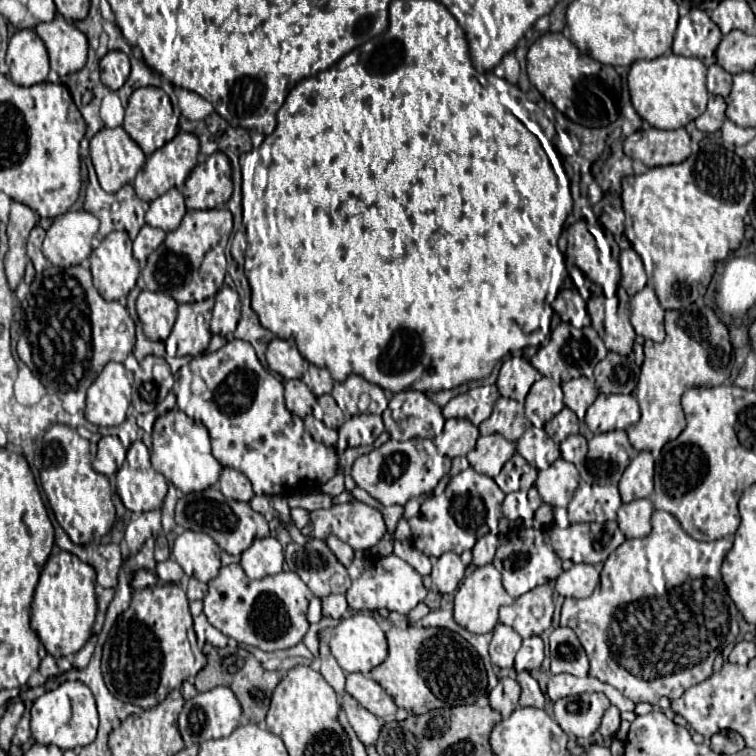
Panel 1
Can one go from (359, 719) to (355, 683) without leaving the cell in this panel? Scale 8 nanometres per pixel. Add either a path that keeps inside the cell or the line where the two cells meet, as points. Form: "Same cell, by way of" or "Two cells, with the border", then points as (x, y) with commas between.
Two cells, with the border (345, 691), (351, 694), (366, 710), (372, 712), (374, 716), (377, 716), (382, 721)

